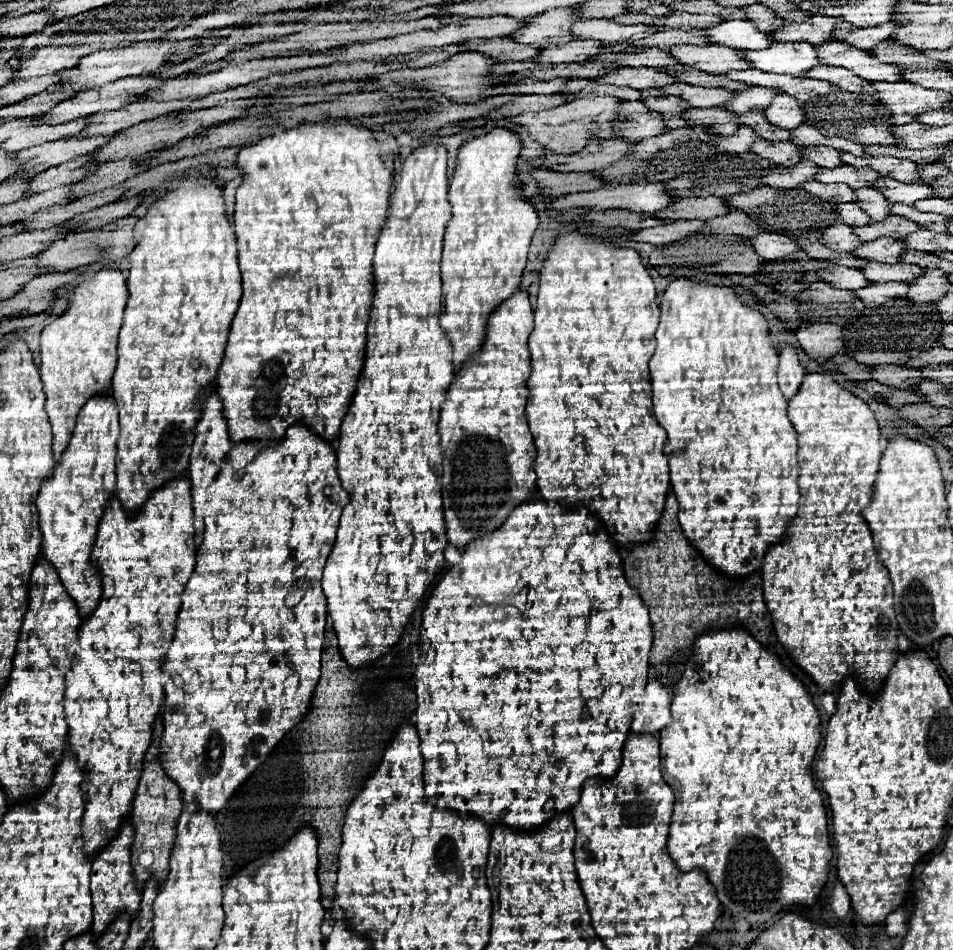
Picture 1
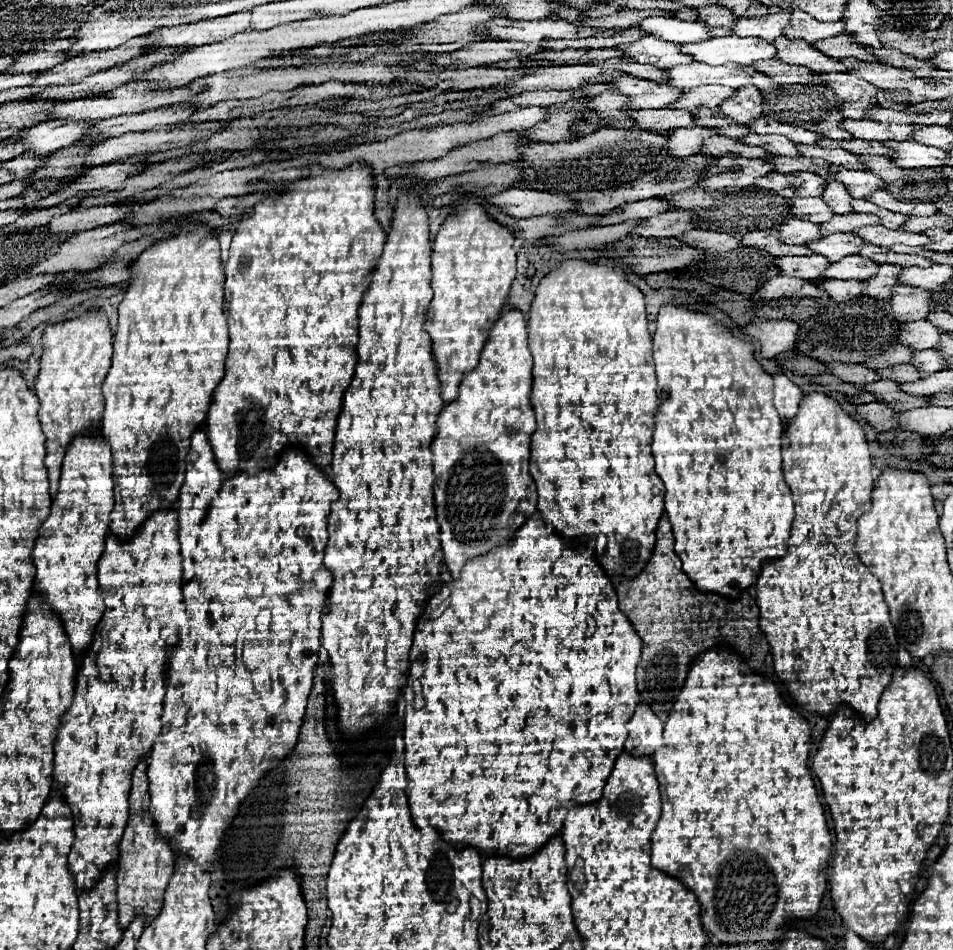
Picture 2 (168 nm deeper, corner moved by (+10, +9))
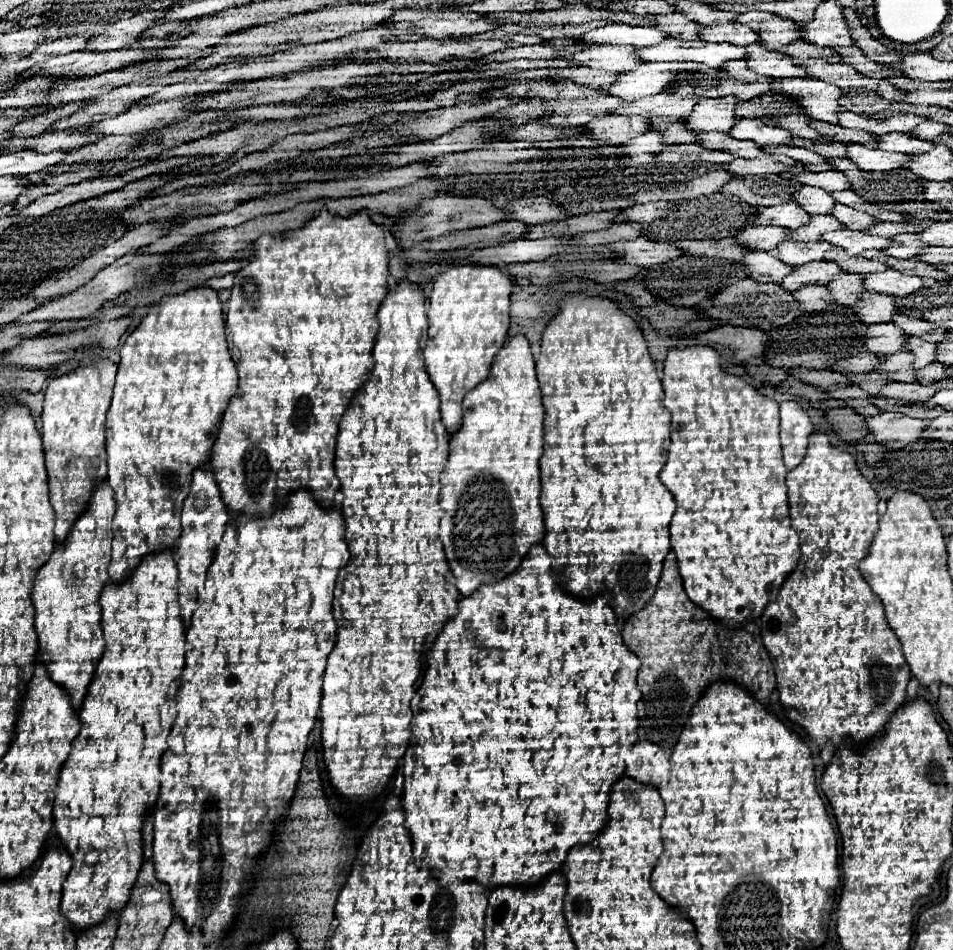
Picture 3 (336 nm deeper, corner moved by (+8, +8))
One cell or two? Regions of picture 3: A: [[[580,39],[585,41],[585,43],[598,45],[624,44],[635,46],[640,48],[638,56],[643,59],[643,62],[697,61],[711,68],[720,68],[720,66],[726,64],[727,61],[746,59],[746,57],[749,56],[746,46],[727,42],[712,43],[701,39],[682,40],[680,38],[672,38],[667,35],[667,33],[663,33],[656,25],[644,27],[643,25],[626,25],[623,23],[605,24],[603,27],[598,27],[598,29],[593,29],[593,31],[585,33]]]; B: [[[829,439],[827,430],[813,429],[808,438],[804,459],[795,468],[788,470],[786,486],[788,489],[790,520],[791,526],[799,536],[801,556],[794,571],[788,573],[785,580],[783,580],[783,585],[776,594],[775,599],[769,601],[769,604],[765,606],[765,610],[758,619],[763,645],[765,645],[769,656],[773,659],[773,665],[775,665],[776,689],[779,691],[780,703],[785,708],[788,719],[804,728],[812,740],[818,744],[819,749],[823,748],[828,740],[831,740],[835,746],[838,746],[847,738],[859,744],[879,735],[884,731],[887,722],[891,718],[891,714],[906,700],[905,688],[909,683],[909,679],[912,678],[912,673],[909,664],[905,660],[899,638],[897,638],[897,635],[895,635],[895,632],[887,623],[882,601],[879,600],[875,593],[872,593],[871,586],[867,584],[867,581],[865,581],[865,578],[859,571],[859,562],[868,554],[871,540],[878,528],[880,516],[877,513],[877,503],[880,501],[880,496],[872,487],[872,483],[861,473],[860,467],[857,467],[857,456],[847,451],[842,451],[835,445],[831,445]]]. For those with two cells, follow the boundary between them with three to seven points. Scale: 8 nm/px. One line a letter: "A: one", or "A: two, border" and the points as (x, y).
A: two, border (670, 36), (654, 45), (640, 48)
B: one

